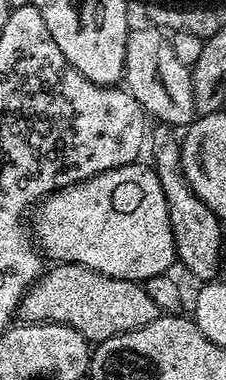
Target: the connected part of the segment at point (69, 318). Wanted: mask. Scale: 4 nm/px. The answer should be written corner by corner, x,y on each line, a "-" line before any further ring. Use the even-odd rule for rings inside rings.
56,263
32,284
28,294
20,301
18,313
25,322
49,321
65,325
78,331
88,342
99,343
114,335
146,327
146,323
154,323
162,310
154,299
150,299
150,295
146,295
141,282
114,279
85,265

